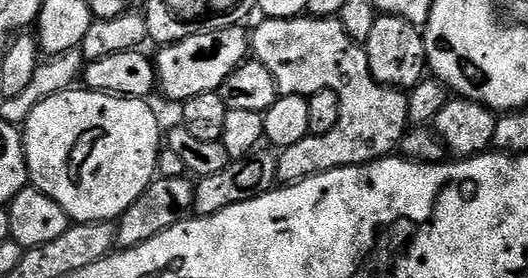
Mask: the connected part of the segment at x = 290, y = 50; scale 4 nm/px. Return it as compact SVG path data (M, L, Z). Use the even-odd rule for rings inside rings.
M338 17L267 18L255 31L250 31L249 50L254 61L265 64L278 86L289 88L290 93L310 96L322 90L332 90L337 92L341 100L341 120L337 120L337 128L333 128L333 132L325 136L302 138L296 146L291 146L278 155L277 179L280 183L300 182L318 174L333 172L337 168L375 162L378 158L386 158L398 151L403 135L409 129L407 94L396 90L394 86L383 86L375 81L369 68L366 49L348 36L345 28L341 28Z

